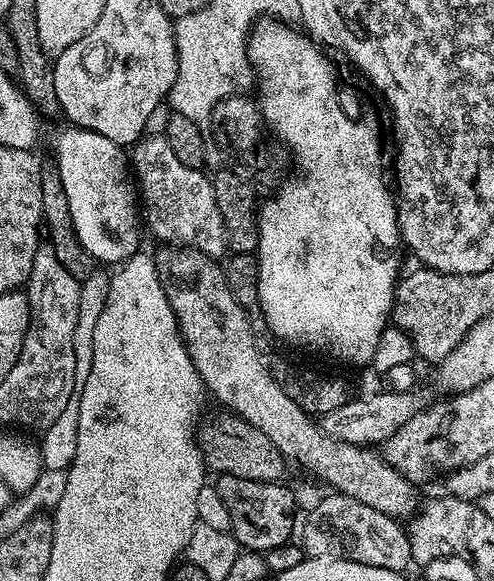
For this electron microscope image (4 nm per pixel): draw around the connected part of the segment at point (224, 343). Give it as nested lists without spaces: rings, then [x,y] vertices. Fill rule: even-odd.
[[[167,247],[163,254],[158,254],[159,272],[168,288],[169,299],[175,318],[179,324],[179,333],[187,345],[189,355],[201,375],[203,384],[212,398],[216,397],[223,405],[228,405],[230,412],[242,417],[257,431],[265,431],[269,439],[279,448],[284,457],[292,462],[304,465],[315,477],[320,477],[337,493],[357,499],[357,503],[365,503],[365,507],[373,507],[373,511],[381,511],[396,519],[410,519],[415,516],[421,497],[415,494],[416,482],[401,475],[374,448],[345,443],[341,439],[333,439],[333,435],[325,435],[318,420],[302,409],[293,399],[289,399],[287,390],[273,374],[267,370],[263,357],[259,354],[259,345],[255,342],[255,329],[238,301],[236,290],[229,287],[224,266],[218,260],[205,255],[196,249],[186,247]]]

